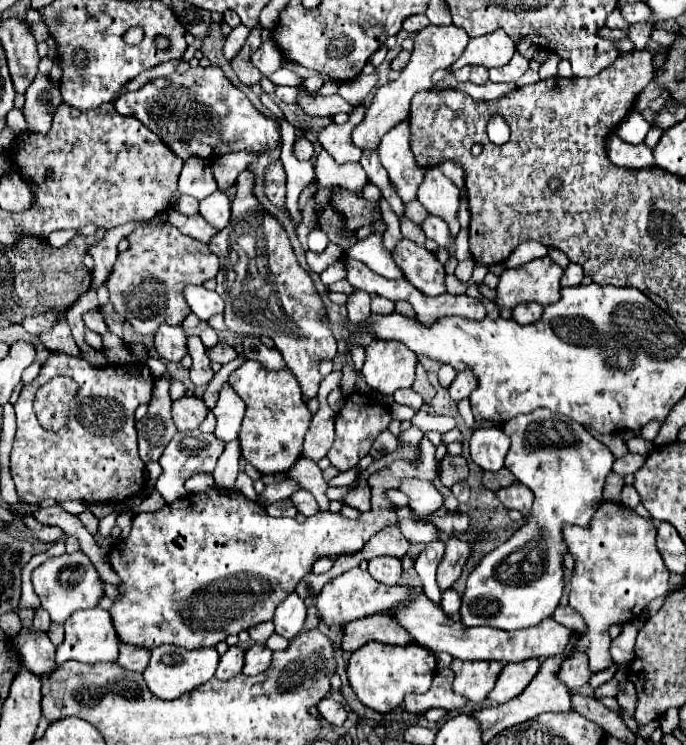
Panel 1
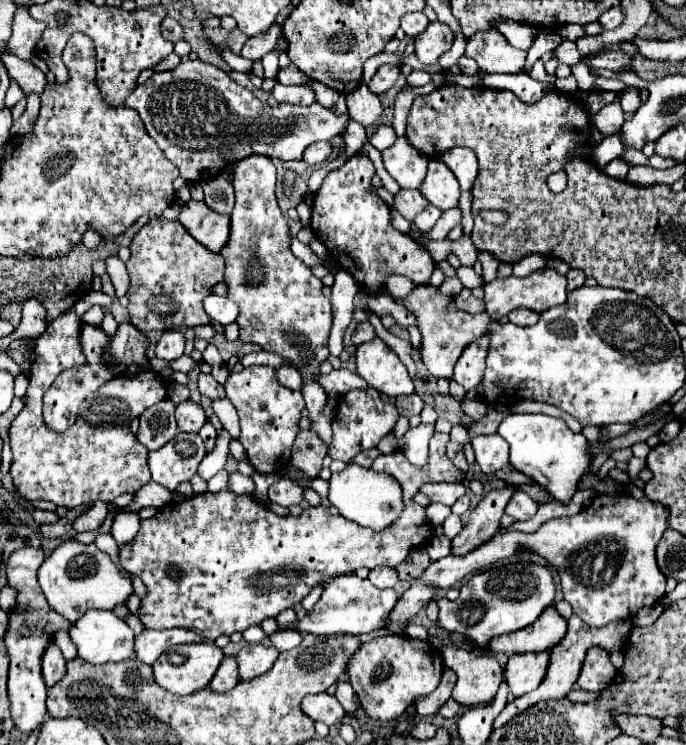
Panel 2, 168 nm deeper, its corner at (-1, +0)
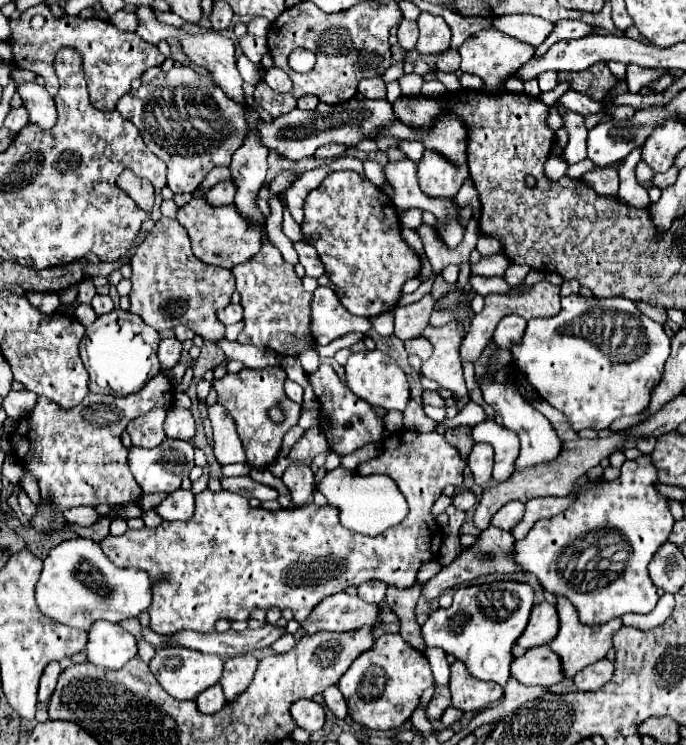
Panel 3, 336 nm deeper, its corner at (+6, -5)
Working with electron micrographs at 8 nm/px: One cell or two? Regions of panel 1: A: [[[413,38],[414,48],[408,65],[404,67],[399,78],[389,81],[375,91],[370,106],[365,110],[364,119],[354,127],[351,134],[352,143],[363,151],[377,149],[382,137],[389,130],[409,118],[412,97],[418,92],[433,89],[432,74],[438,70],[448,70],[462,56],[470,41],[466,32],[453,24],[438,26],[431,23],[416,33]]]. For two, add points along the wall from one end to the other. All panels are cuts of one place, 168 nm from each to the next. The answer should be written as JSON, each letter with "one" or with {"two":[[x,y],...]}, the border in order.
{"A":"one"}

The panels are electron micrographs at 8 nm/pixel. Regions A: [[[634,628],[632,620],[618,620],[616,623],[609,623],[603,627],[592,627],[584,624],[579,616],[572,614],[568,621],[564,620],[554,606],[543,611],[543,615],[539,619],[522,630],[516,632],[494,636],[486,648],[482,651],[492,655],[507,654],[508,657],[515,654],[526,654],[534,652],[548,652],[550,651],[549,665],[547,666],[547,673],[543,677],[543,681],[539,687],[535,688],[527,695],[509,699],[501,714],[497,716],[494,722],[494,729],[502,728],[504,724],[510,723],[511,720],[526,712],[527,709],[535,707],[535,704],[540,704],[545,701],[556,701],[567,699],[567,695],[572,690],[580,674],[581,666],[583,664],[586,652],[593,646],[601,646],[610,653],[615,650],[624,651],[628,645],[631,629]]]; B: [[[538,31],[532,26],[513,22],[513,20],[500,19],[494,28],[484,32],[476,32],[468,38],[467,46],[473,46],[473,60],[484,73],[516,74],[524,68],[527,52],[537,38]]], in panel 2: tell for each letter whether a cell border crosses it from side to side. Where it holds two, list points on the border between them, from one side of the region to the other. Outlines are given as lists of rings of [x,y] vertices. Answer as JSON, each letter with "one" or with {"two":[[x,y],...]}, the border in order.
{"A":{"two":[[568,621],[564,637],[550,651]]},"B":{"two":[[494,27],[515,47],[526,52]]}}

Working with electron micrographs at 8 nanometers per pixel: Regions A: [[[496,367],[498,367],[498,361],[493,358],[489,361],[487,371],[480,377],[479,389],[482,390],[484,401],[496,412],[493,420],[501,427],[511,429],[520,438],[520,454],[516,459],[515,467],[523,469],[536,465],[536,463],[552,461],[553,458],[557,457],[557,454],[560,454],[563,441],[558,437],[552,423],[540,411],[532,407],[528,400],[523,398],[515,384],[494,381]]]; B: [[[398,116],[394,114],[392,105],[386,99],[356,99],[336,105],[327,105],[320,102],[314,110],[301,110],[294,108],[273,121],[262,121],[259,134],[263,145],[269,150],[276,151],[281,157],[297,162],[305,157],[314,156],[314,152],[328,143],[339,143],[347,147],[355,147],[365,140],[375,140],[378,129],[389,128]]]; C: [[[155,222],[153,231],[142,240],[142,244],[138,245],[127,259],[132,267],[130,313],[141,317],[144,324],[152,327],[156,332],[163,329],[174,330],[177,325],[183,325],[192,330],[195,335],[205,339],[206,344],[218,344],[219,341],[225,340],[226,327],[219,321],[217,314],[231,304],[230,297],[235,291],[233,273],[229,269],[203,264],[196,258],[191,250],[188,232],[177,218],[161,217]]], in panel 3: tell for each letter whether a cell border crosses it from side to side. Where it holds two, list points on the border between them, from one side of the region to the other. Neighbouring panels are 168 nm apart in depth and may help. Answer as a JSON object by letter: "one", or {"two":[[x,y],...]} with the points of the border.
{"A":"one","B":"one","C":"one"}

